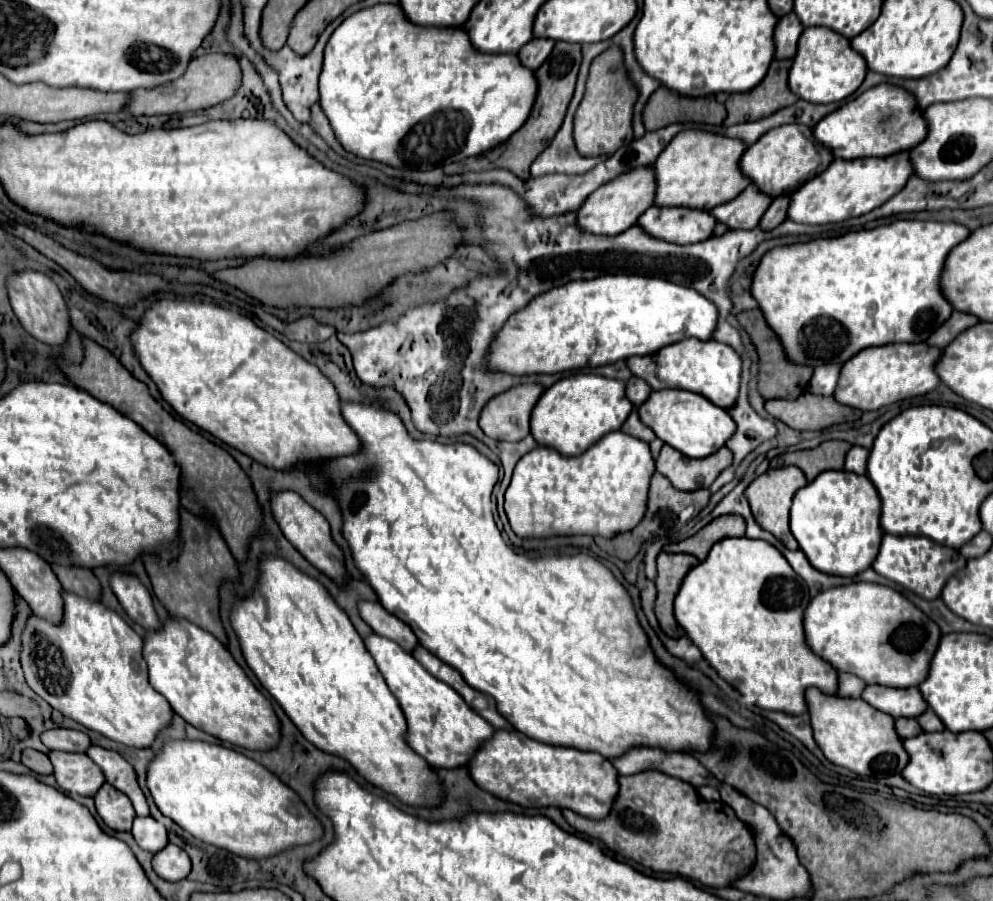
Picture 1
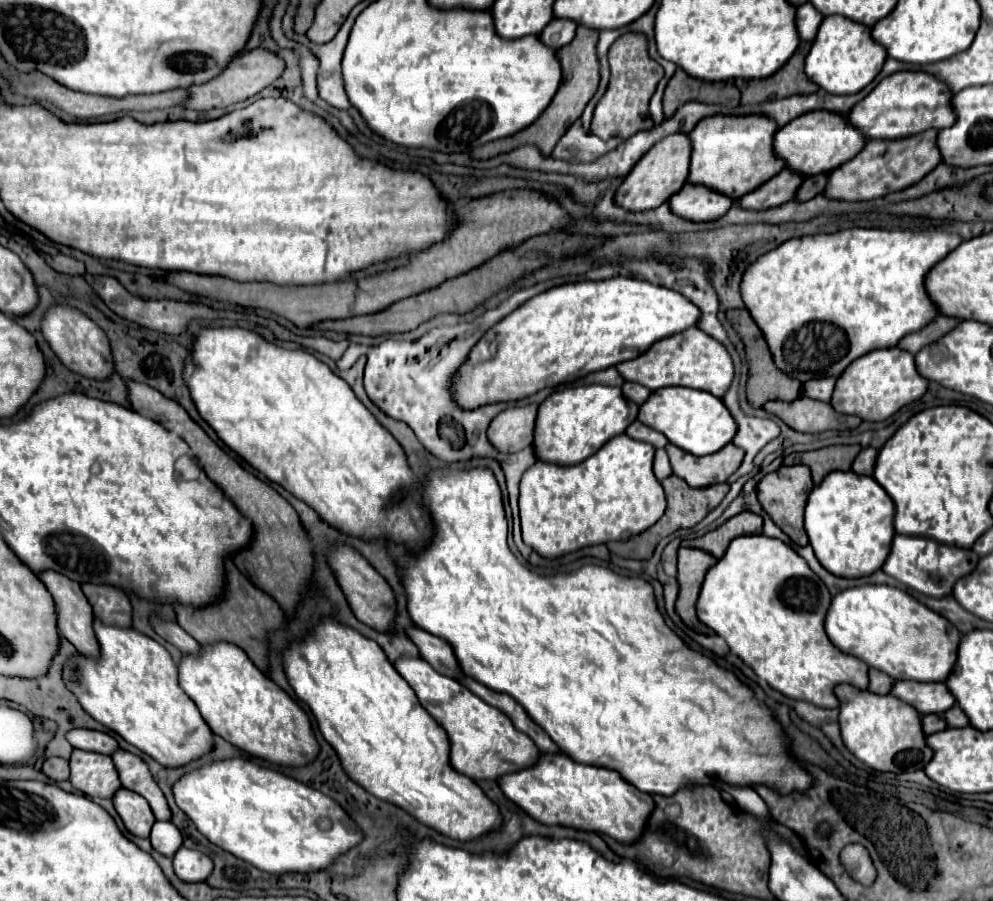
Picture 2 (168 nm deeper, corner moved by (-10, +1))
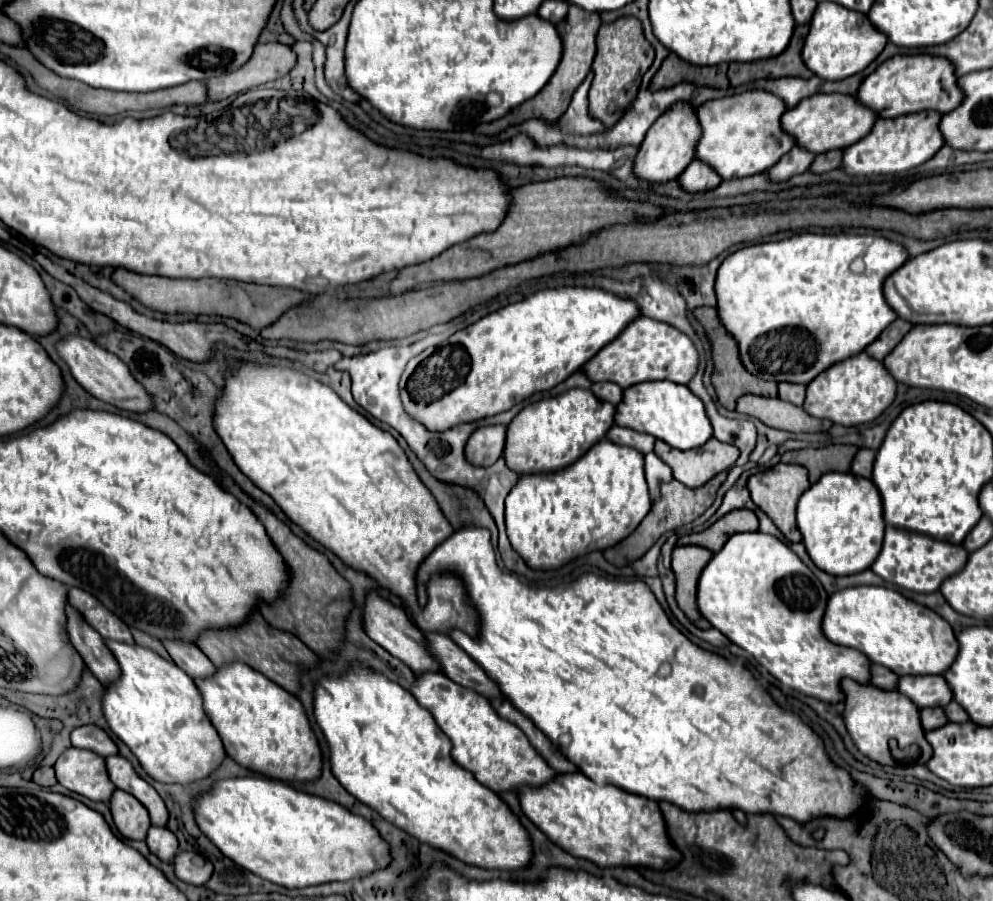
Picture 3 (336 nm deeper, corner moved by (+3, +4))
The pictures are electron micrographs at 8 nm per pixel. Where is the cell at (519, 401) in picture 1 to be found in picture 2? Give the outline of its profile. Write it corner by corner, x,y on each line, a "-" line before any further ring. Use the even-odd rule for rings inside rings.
537,406
509,408
501,412
489,426
487,438
499,452
519,452
533,444
533,426
535,426

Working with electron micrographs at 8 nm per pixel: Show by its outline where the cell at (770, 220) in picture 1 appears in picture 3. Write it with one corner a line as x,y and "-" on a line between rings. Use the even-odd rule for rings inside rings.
830,151
830,153
822,153
818,155
812,165
810,165
810,171
812,173
826,173
826,171
832,171
838,167
840,163
840,157
842,157
842,151

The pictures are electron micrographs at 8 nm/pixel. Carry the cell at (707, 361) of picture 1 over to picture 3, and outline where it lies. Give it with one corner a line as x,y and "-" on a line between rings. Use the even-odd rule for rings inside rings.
640,317
638,321
632,321
618,339
614,339
594,359
590,359
588,365
584,365
584,371
592,381
612,381
618,383
622,389
628,389
636,383
658,379
688,385
698,371
698,363
700,353
686,333
662,321

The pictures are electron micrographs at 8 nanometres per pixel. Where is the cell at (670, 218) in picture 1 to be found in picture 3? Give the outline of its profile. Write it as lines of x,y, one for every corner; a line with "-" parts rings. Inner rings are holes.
692,161
678,177
678,181
686,193
702,193
716,189
722,179
712,169
706,169
706,165
702,165
700,161

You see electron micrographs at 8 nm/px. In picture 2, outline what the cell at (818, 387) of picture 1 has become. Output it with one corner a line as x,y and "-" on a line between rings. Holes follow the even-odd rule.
819,378
819,380
809,380
803,384
803,396
811,400
821,400
829,402
831,394
835,388
835,378

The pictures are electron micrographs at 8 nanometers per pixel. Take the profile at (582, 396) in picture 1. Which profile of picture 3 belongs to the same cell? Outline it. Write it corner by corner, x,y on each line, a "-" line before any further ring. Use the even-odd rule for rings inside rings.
570,389
556,397
530,403
508,425
506,463
520,475
564,469
606,437
614,425
614,413
616,407
608,401
600,401
590,389

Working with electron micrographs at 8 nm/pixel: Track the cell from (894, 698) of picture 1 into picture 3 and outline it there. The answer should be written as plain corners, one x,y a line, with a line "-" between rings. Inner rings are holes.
906,675
898,679
896,691
912,699
918,709
946,707
952,701
952,691
942,675

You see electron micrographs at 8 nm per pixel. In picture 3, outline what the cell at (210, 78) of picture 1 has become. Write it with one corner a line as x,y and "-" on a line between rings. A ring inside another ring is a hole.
258,43
252,57
240,69
206,79
206,97
208,101
222,101
234,93
242,93
250,87
280,79
294,67
294,63
296,55
288,45

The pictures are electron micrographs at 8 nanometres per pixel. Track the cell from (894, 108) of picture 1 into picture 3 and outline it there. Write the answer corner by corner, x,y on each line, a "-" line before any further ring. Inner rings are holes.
894,55
864,79
856,99
872,109
878,119
896,119
920,111
938,111
940,115
950,113
962,103
962,91
956,85
954,69
950,69
950,63
942,61
942,57

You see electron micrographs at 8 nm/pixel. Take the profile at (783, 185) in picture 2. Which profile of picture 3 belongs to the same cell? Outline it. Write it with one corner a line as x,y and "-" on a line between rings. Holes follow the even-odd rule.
792,147
790,149
790,153
786,153
776,165
772,165
766,173
768,173
768,179
770,181
788,181
790,177
794,177
794,175
800,175
800,173
804,173
808,167
810,167
810,163
814,161
814,155
812,153
808,153
808,151
804,151
804,149
800,149
800,147

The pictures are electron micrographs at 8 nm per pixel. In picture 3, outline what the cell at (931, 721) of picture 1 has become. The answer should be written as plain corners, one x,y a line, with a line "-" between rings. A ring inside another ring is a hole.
952,701
952,703
944,709
944,713
946,713
946,717
948,717
950,721
968,721
968,713
966,713
956,701

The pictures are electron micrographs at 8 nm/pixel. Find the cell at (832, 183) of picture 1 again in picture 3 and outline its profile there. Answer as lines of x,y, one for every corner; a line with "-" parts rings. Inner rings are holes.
918,113
914,117
898,117
898,121
876,121
864,139
844,149
840,169
850,177
870,177
902,173
926,163
944,145
942,133
938,133
940,117
940,113

